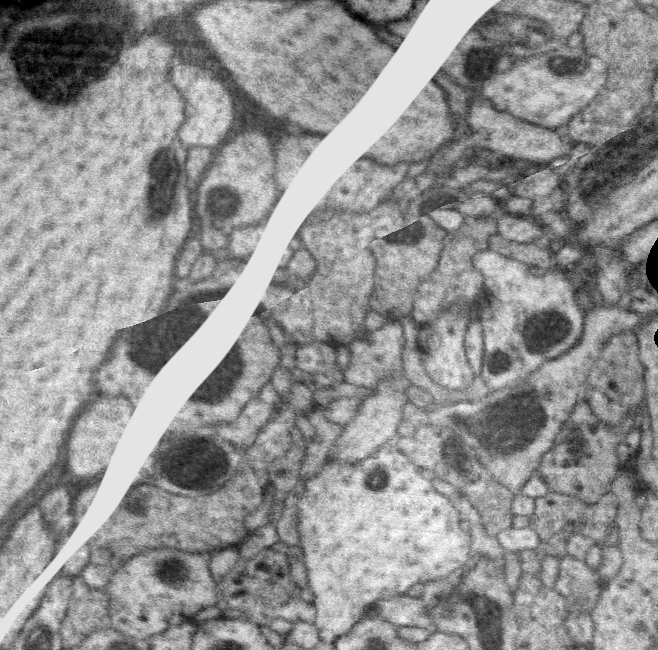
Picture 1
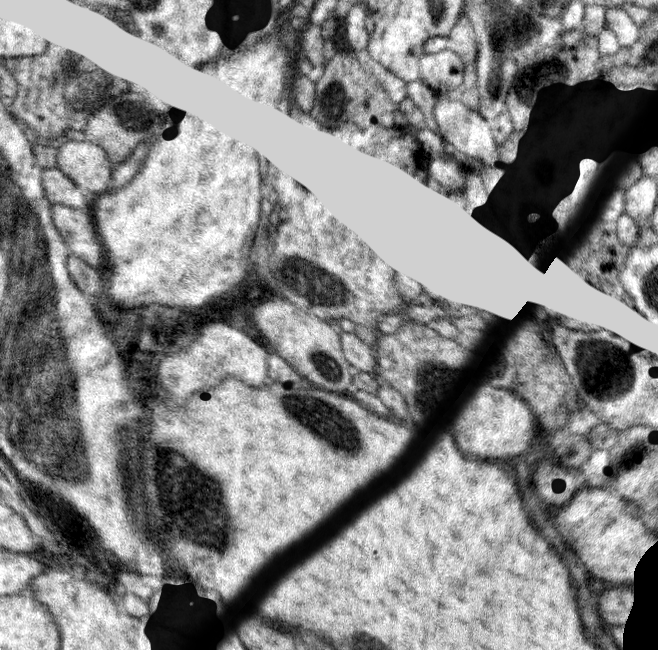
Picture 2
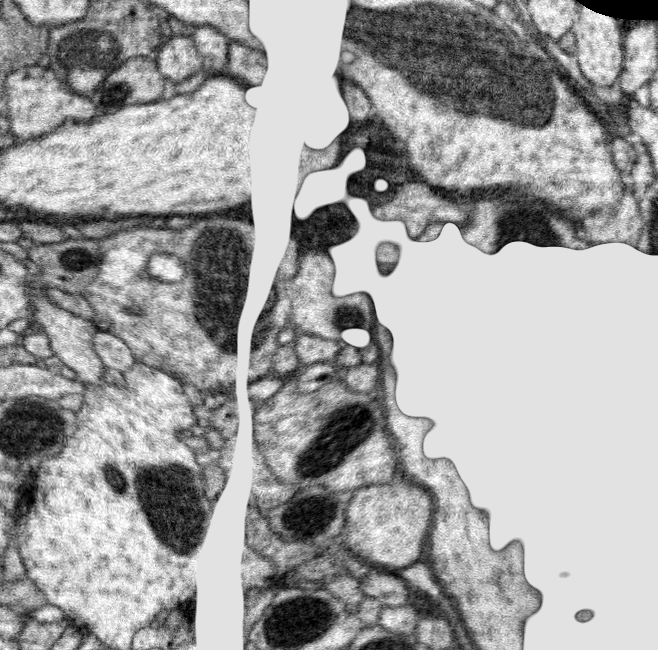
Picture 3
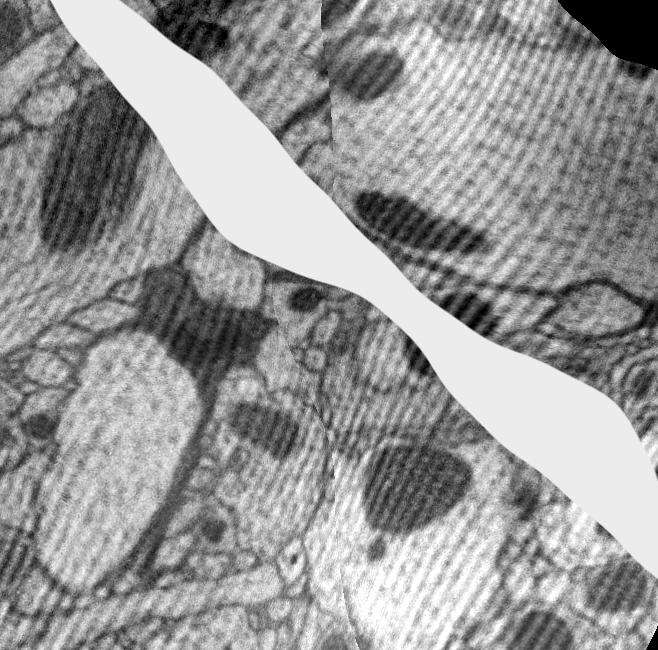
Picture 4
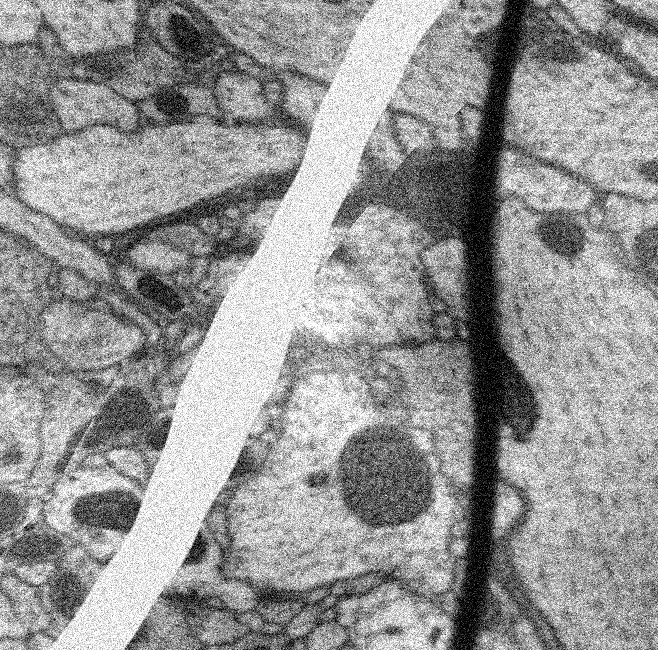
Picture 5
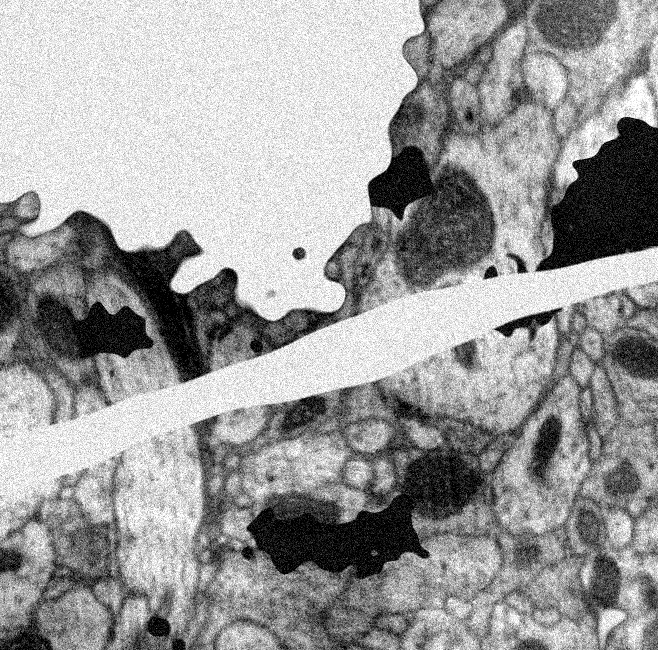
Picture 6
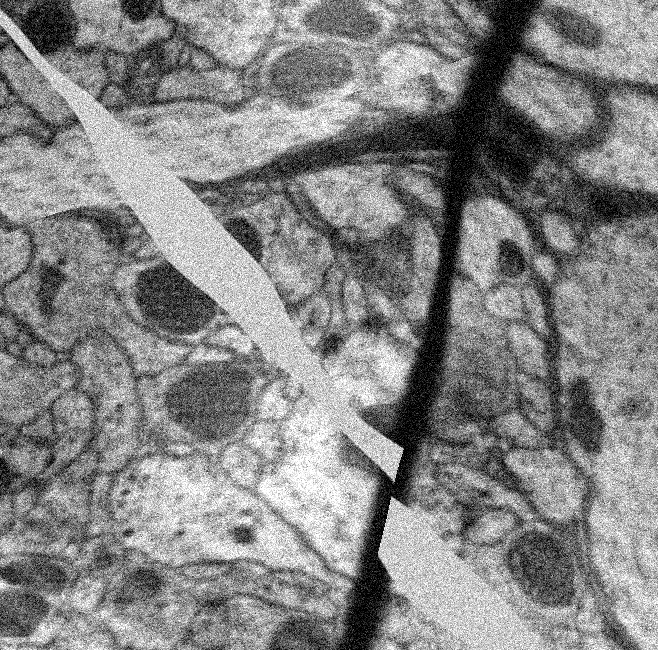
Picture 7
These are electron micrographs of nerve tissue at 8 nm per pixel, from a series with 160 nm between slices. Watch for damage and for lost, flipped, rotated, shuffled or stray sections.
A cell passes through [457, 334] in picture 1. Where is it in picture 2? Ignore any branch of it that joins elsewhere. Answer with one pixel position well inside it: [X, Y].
[442, 74]

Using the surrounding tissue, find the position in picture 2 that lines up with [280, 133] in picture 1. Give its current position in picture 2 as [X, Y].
[244, 286]

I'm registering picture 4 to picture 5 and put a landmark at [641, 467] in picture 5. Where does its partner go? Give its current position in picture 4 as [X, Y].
[606, 184]

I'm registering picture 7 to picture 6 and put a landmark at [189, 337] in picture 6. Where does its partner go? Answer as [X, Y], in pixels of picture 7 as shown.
[361, 159]

